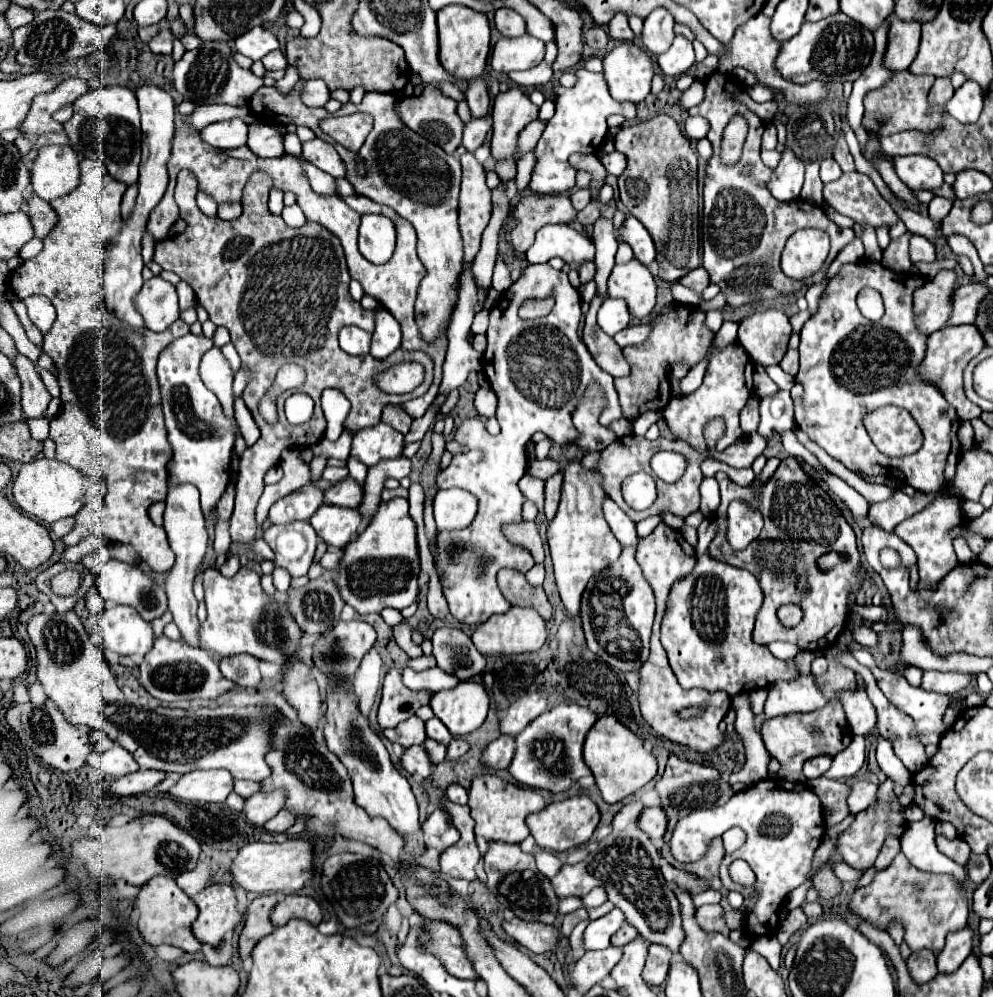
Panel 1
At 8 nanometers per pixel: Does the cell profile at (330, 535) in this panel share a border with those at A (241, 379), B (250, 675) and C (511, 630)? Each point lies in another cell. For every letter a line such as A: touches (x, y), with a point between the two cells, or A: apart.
A: apart
B: apart
C: apart

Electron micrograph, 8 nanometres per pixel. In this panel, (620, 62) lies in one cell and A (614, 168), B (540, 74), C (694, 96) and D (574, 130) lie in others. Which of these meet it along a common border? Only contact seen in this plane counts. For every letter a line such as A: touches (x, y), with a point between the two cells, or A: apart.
A: apart
B: apart
C: apart
D: touches (610, 93)

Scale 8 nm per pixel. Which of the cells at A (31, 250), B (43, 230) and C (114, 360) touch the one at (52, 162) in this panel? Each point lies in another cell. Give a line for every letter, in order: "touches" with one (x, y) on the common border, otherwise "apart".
A: apart
B: touches (42, 199)
C: touches (76, 187)

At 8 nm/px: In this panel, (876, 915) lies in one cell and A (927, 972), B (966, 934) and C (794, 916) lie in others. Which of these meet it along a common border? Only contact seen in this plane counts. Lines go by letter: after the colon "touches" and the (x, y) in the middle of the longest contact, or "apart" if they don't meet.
A: touches (925, 948)
B: touches (947, 936)
C: apart

